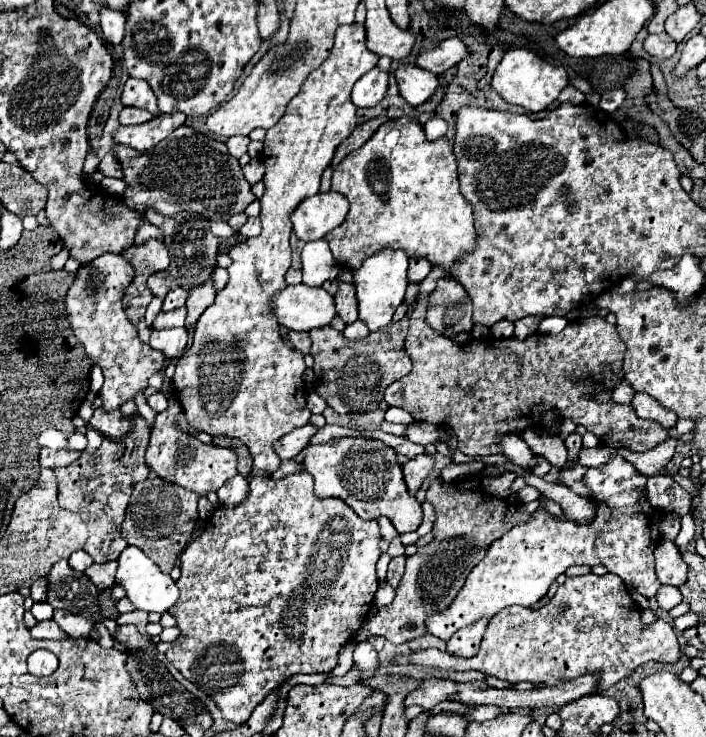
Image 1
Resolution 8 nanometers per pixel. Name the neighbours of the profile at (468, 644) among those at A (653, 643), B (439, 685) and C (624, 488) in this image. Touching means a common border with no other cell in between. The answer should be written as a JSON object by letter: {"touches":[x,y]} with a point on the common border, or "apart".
{"A":{"touches":[479,645]},"B":"apart","C":{"touches":[466,626]}}

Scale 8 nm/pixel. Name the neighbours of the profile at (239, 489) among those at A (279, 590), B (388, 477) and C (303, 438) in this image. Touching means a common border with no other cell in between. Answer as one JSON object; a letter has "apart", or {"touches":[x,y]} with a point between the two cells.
{"A":{"touches":[240,501]},"B":"apart","C":"apart"}

